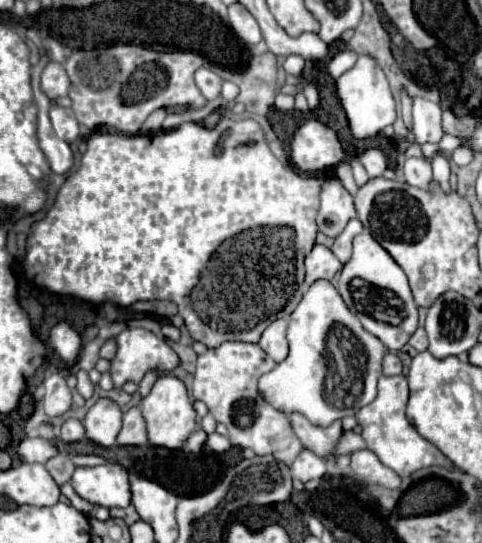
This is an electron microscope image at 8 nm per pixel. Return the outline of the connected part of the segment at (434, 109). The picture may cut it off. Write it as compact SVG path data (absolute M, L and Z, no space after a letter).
M414 99L412 107L412 125L414 125L414 137L418 143L440 143L444 137L442 129L442 107L432 101Z

